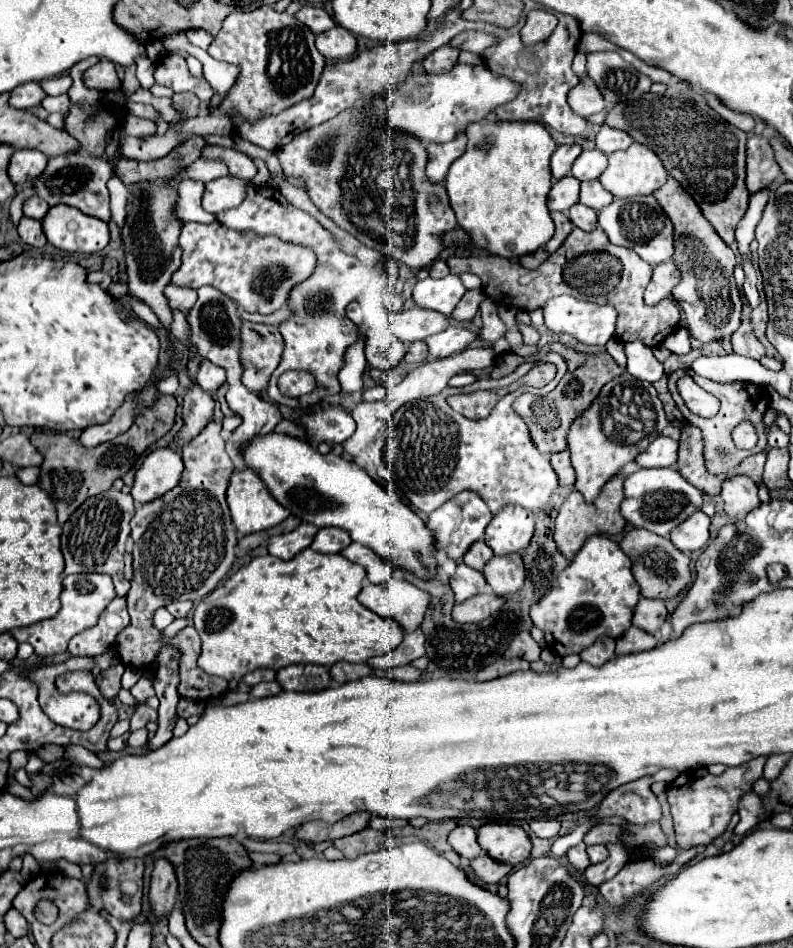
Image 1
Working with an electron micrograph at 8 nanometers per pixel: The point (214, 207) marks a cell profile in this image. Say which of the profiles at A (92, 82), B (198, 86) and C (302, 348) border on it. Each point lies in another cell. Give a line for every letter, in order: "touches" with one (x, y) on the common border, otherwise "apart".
A: apart
B: apart
C: touches (237, 205)

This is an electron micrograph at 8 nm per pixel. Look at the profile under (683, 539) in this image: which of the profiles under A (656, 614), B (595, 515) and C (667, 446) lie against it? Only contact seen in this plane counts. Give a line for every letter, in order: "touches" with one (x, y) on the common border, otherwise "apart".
A: apart
B: apart
C: apart

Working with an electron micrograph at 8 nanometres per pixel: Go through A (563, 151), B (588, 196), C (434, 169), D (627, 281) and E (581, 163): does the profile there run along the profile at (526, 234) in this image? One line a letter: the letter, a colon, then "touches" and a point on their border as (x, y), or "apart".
A: touches (550, 163)
B: apart
C: touches (459, 157)
D: touches (502, 256)
E: apart

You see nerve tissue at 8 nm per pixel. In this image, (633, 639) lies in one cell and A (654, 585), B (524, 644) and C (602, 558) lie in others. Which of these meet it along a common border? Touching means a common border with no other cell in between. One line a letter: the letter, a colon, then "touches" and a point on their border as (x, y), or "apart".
A: apart
B: apart
C: touches (622, 632)

